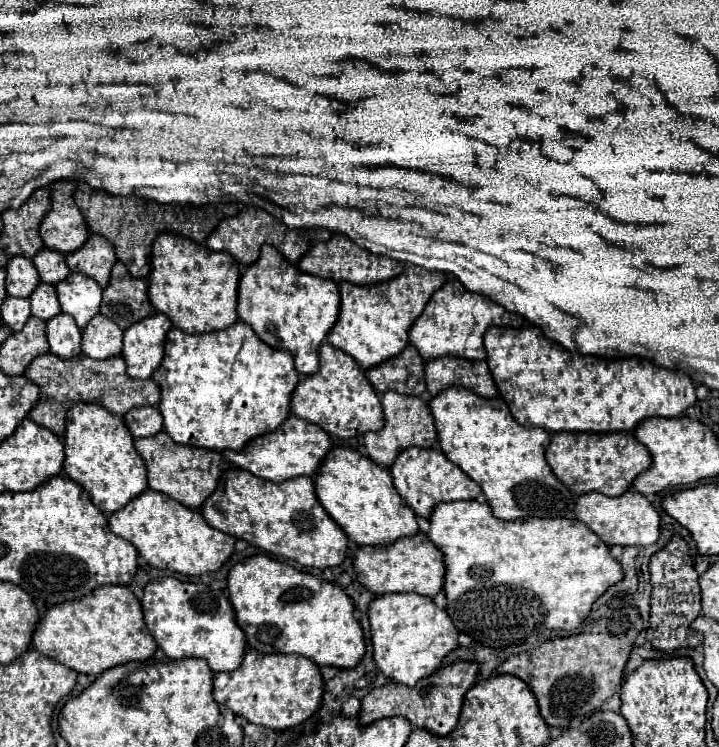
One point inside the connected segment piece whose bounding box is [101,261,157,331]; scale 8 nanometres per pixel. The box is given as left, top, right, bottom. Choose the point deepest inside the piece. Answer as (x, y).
(125, 301)

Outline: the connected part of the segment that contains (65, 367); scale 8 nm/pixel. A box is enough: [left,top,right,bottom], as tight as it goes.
[25,353,161,437]

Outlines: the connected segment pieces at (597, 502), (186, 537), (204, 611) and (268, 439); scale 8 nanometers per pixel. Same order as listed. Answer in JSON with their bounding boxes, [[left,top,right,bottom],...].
[[575,491,661,547],[109,489,235,575],[141,577,247,673],[223,415,333,483]]

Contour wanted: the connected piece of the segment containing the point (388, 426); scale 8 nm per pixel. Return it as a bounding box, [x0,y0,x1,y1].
[365,391,437,467]

